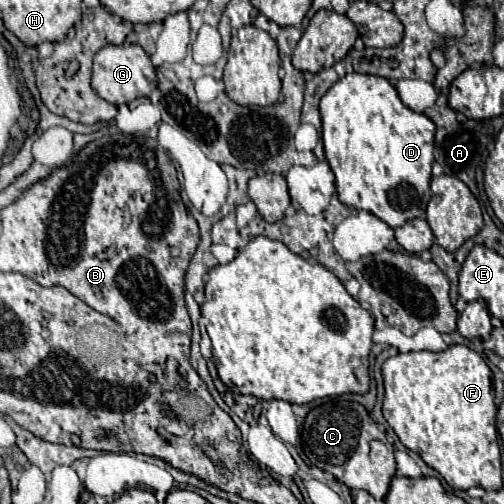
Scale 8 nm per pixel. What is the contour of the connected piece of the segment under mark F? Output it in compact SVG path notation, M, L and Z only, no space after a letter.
M451 345L441 353L411 351L383 363L383 415L401 443L433 467L449 487L483 487L497 491L501 483L501 455L495 429L495 391L485 359L465 345Z

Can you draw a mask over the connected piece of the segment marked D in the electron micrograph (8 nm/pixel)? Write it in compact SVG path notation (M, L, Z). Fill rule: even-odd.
M349 73L339 79L321 99L321 121L323 121L323 145L325 155L335 175L339 201L347 207L371 211L383 219L389 227L401 227L409 219L417 217L427 201L431 199L431 165L433 157L433 135L435 123L417 111L411 111L397 95L395 87L379 75Z

